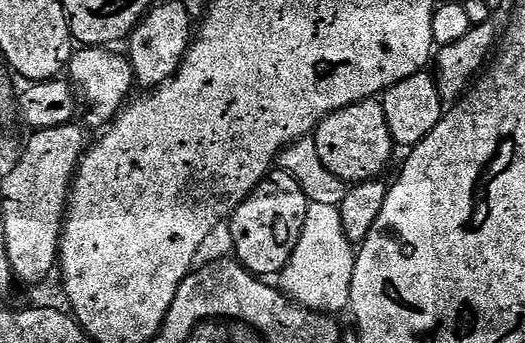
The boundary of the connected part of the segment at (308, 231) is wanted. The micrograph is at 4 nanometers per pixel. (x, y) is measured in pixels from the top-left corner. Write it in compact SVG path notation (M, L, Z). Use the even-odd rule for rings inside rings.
M308 203L305 224L293 256L279 273L280 290L312 312L338 314L350 307L356 251L343 231L338 206Z

